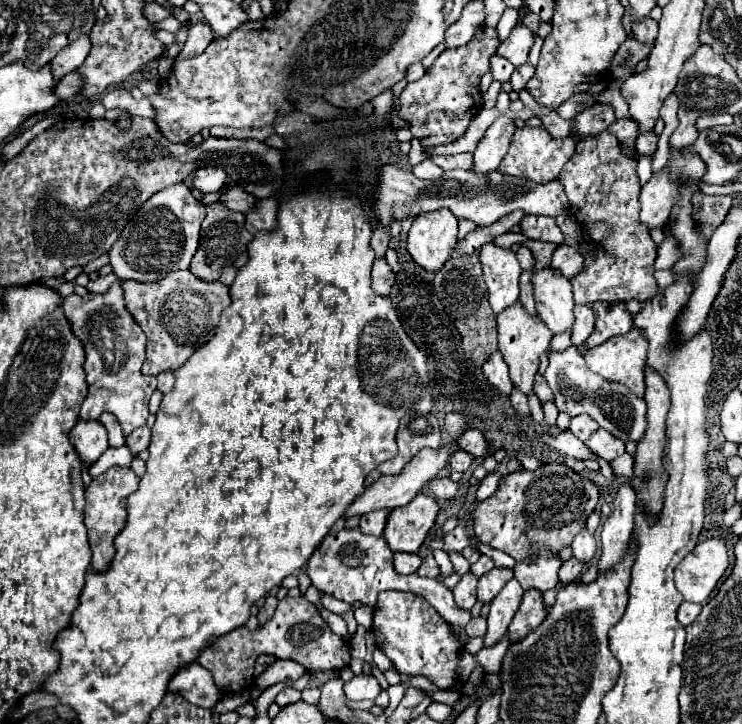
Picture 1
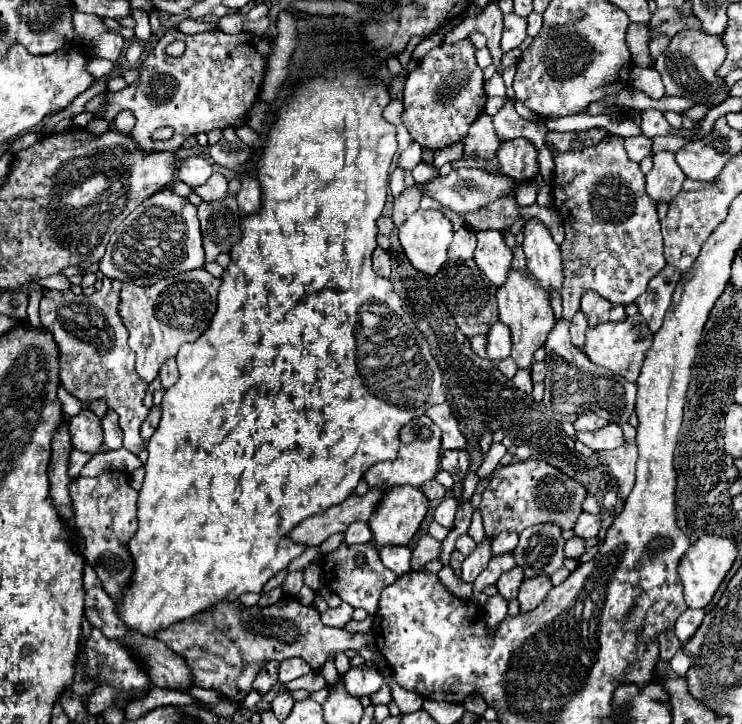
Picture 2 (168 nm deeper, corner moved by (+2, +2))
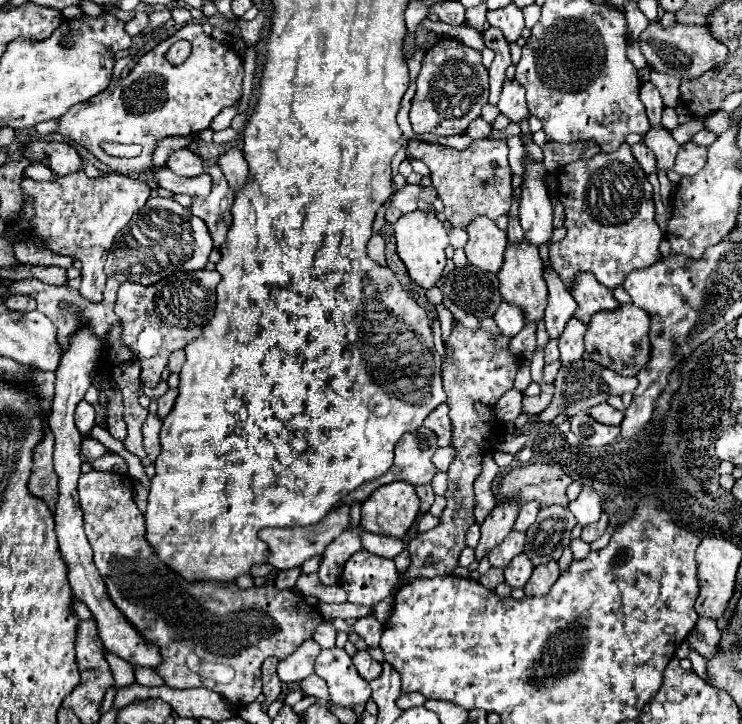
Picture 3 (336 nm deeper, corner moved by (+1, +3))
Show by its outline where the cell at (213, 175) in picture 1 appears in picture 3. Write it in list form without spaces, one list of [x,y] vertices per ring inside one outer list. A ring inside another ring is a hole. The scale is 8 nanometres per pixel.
[[[186,147],[172,151],[166,159],[166,167],[182,177],[198,177],[200,173],[204,173],[202,159]]]

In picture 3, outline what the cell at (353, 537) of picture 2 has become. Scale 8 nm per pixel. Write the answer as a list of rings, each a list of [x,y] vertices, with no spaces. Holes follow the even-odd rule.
[[[360,527],[354,529],[346,529],[338,539],[334,539],[330,543],[330,547],[326,547],[326,551],[322,553],[322,563],[318,569],[318,579],[322,585],[338,585],[340,577],[342,577],[342,569],[344,563],[362,549],[360,545]]]

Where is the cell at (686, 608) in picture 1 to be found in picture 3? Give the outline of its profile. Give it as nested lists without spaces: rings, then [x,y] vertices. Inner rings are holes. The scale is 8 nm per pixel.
[[[698,619],[694,631],[688,635],[686,639],[702,657],[712,659],[714,655],[718,655],[720,647],[720,629],[716,627],[716,621],[710,619]]]

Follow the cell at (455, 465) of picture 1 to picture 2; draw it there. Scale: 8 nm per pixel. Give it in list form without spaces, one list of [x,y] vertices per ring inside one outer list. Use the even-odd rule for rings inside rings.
[[[443,450],[443,454],[441,454],[441,468],[445,472],[453,474],[455,484],[452,490],[455,494],[455,499],[462,503],[462,480],[465,472],[469,470],[469,454],[467,454],[467,450]]]

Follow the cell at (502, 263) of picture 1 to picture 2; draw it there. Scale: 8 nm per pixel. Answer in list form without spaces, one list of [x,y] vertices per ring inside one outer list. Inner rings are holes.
[[[483,230],[477,232],[477,248],[475,258],[479,270],[497,286],[501,288],[507,282],[507,274],[511,272],[513,252],[503,240],[503,234],[497,230]]]

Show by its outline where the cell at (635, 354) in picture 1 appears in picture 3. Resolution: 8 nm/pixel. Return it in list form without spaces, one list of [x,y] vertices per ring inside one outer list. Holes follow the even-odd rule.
[[[626,303],[614,311],[598,311],[592,315],[584,333],[584,349],[588,359],[592,359],[594,363],[612,369],[620,375],[634,377],[650,359],[648,331],[650,317],[646,315],[646,311],[636,307],[634,303]]]

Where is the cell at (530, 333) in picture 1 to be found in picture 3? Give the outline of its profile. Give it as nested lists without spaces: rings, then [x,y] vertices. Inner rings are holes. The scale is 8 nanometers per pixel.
[[[522,239],[520,243],[508,243],[504,251],[504,265],[498,271],[498,281],[500,281],[500,293],[506,303],[518,303],[522,305],[522,311],[526,311],[528,321],[538,321],[544,317],[546,309],[546,299],[548,299],[548,289],[546,281],[542,277],[544,263],[538,255],[538,247],[532,243],[526,243]]]

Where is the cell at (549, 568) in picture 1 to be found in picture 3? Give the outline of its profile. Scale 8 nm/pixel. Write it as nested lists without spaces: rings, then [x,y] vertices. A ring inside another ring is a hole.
[[[550,505],[542,507],[536,521],[526,531],[524,553],[534,565],[542,565],[550,559],[560,559],[562,549],[570,543],[570,531],[576,525],[568,507]]]

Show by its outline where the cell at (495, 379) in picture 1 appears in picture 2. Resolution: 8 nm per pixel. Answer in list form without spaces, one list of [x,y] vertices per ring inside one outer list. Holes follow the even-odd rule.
[[[497,322],[497,324],[493,324],[493,328],[487,334],[487,356],[491,358],[493,364],[497,364],[503,358],[509,358],[509,352],[511,352],[509,328],[505,328],[505,324]]]

